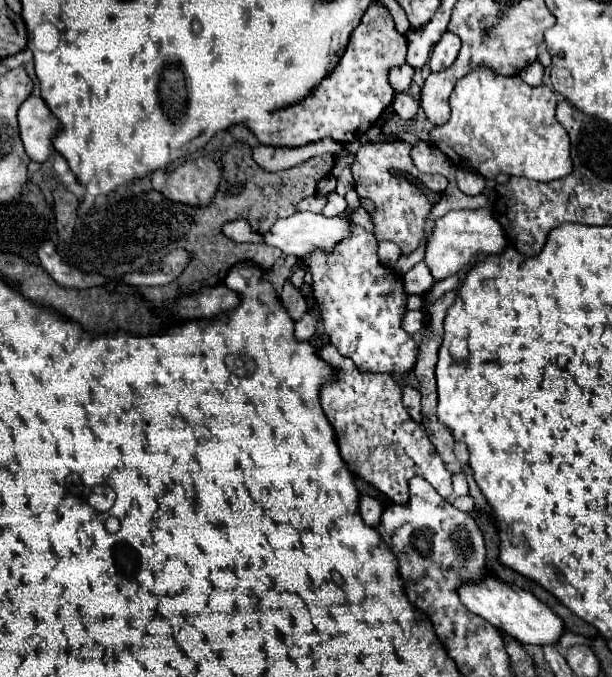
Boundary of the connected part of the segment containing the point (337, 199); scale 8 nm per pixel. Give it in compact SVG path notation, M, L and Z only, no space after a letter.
M330 192L330 194L326 194L326 198L328 198L328 204L326 204L324 210L322 210L324 216L342 214L342 212L346 210L346 200L344 200L344 196L340 196L340 194L336 194L336 192Z

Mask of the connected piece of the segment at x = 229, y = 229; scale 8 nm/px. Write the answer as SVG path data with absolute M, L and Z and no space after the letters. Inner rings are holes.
M242 220L226 224L224 234L228 234L228 238L232 238L234 242L264 242L264 238L260 234L254 234L250 230L250 226L246 222L242 222Z

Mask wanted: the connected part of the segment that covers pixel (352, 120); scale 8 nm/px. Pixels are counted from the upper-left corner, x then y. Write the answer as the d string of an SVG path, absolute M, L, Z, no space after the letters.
M374 2L362 16L360 26L350 36L350 42L338 66L322 80L322 84L306 100L272 112L268 118L248 120L246 126L254 132L260 144L268 146L304 146L324 138L336 142L352 142L376 124L382 112L392 104L394 90L388 84L388 72L406 62L406 38L394 28L388 10Z

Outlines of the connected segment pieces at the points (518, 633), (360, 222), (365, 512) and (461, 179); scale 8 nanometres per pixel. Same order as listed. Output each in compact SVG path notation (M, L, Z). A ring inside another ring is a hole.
M486 574L482 582L464 582L462 586L458 586L458 596L470 612L482 616L492 626L510 634L522 644L556 644L560 634L564 632L562 620L532 592L526 592L514 584L506 584L490 574Z
M360 206L358 210L356 210L356 214L352 216L354 218L354 224L356 226L362 226L364 230L370 230L370 232L374 232L374 224L370 222L370 214Z
M360 494L358 506L360 506L360 514L362 514L364 522L370 524L370 526L378 526L380 514L382 514L382 504L376 498L372 498L372 496Z
M458 170L456 172L456 186L466 192L468 196L478 196L484 192L486 188L486 180L482 178L482 174L474 172L474 170Z

